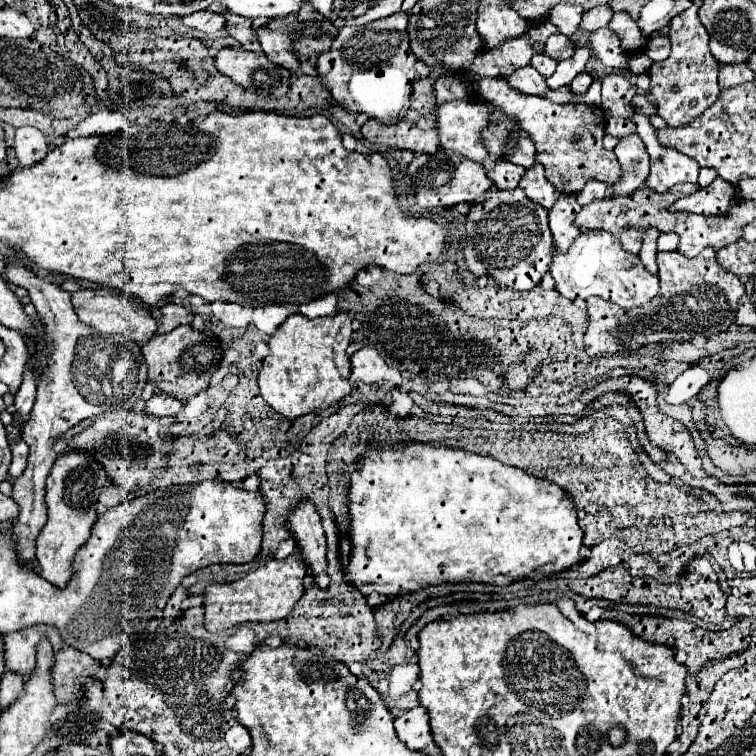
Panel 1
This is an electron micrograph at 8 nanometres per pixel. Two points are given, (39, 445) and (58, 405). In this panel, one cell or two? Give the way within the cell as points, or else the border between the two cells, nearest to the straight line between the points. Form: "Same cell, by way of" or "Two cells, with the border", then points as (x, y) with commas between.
Same cell, by way of (46, 428)

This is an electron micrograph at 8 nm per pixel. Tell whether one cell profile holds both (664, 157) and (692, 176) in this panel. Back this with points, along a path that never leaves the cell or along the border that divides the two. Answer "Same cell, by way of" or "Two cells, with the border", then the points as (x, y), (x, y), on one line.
Same cell, by way of (693, 174)

